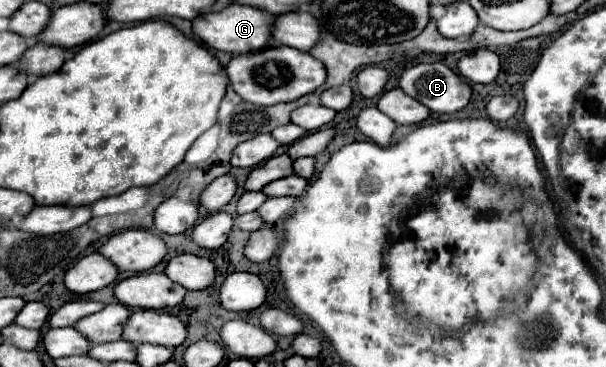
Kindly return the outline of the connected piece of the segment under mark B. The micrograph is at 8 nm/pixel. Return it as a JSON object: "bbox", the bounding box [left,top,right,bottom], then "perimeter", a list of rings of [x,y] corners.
{"bbox":[398,62,472,114],"perimeter":[[[434,62],[434,64],[416,64],[412,68],[406,68],[398,80],[398,86],[412,96],[414,100],[418,100],[420,104],[424,104],[426,108],[430,108],[432,112],[438,114],[454,114],[458,110],[462,110],[472,96],[470,84],[458,76],[456,72],[452,72],[448,66],[444,66],[442,62]]]}

